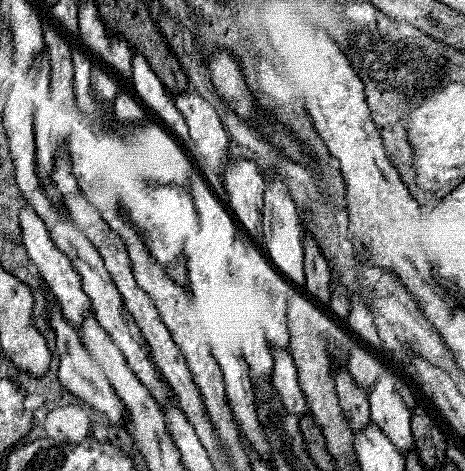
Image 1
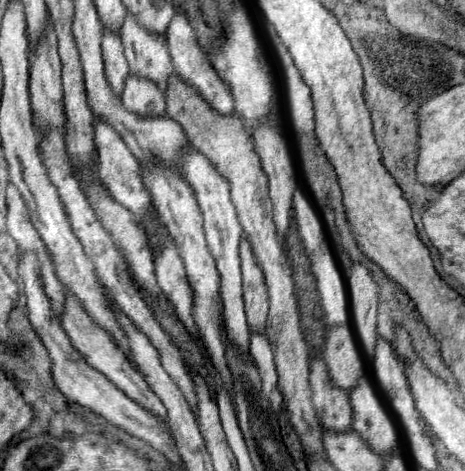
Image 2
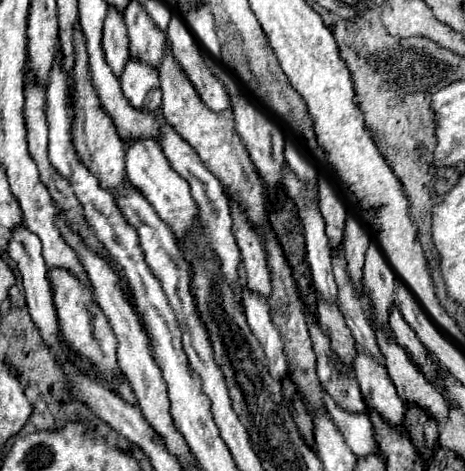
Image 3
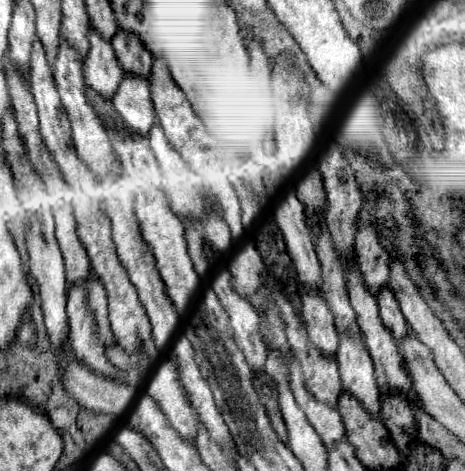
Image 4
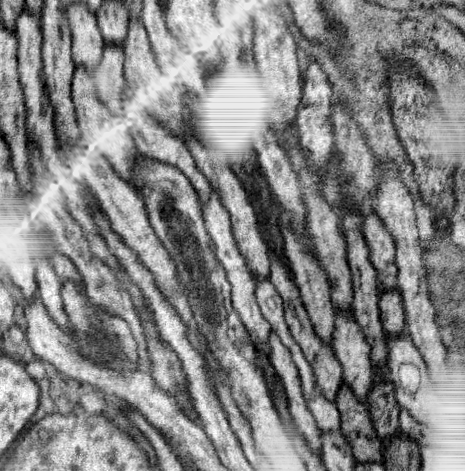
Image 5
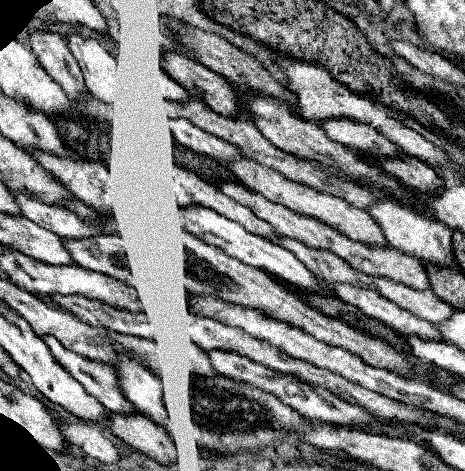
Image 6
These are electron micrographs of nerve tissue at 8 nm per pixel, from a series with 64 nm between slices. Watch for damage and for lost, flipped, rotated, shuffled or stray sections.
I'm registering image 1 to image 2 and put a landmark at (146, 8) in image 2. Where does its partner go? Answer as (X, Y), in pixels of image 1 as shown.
(105, 32)

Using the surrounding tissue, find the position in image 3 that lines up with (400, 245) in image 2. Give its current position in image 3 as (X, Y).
(400, 247)

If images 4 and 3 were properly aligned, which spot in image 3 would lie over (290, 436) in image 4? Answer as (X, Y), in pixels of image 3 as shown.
(312, 434)

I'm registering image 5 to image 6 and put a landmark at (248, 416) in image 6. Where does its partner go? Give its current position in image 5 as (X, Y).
(118, 359)

